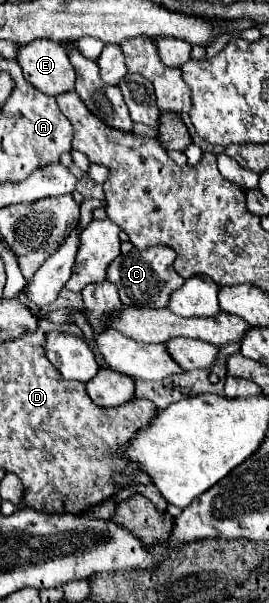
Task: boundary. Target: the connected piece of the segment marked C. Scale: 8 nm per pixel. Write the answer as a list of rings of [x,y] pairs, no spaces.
[[[153,246],[145,250],[133,250],[129,254],[119,254],[107,268],[107,278],[117,286],[123,306],[137,308],[165,308],[169,304],[169,294],[183,286],[181,278],[173,268],[175,252],[167,246]]]

